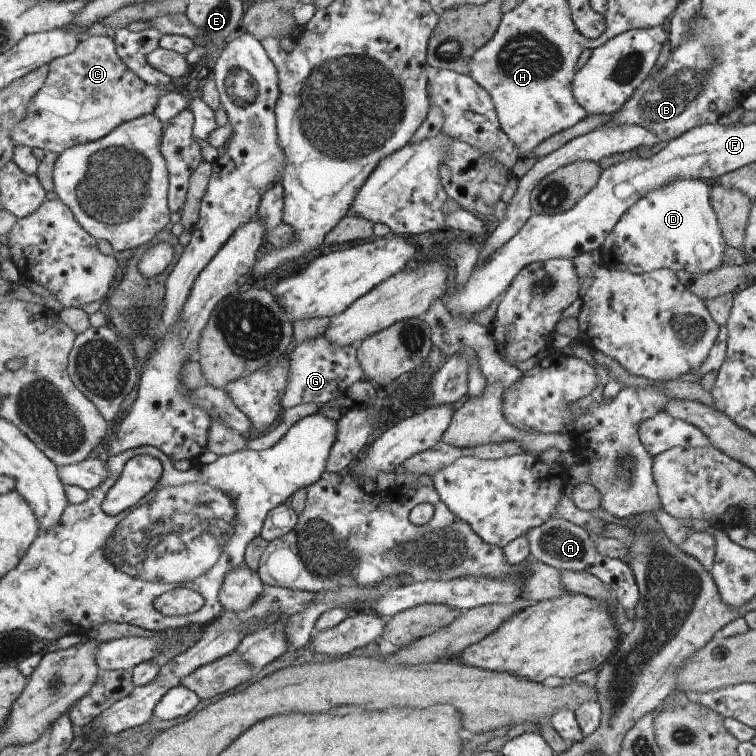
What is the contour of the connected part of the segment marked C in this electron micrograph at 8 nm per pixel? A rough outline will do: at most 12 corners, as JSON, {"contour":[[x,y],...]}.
{"contour":[[110,36],[49,63],[13,132],[61,153],[153,114],[143,81]]}

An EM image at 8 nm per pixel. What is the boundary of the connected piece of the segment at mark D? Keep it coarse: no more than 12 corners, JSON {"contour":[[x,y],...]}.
{"contour":[[702,179],[650,190],[599,249],[604,267],[698,274],[726,242]]}

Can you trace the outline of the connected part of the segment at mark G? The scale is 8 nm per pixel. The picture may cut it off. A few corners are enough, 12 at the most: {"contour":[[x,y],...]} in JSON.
{"contour":[[295,345],[287,408],[332,401],[364,379],[357,345]]}

